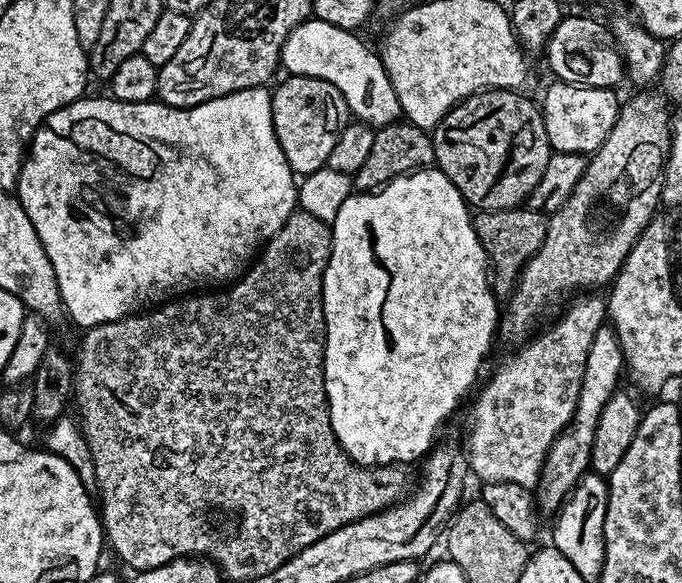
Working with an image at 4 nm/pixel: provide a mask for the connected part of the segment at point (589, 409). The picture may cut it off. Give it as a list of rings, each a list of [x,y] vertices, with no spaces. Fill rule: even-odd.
[[[611,326],[600,328],[598,334],[594,334],[594,342],[590,342],[590,354],[586,354],[586,370],[582,374],[580,397],[576,403],[576,412],[572,415],[572,422],[552,444],[552,449],[544,459],[544,465],[540,471],[540,481],[534,489],[536,506],[541,513],[559,513],[564,507],[564,501],[571,496],[572,489],[589,471],[594,430],[598,426],[602,406],[606,406],[612,393],[617,391],[619,384],[616,383],[619,382],[620,376],[622,380],[624,371],[624,355],[615,330]]]

